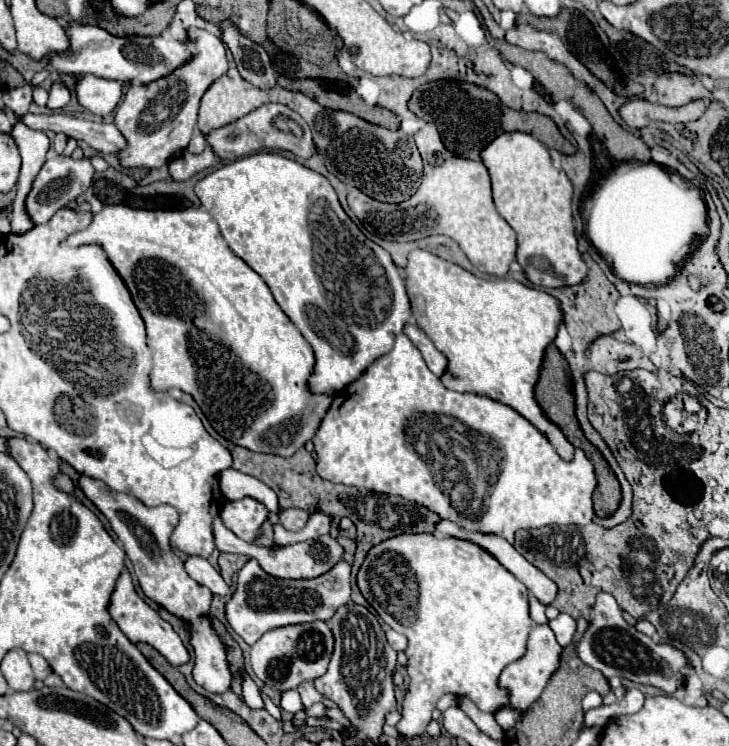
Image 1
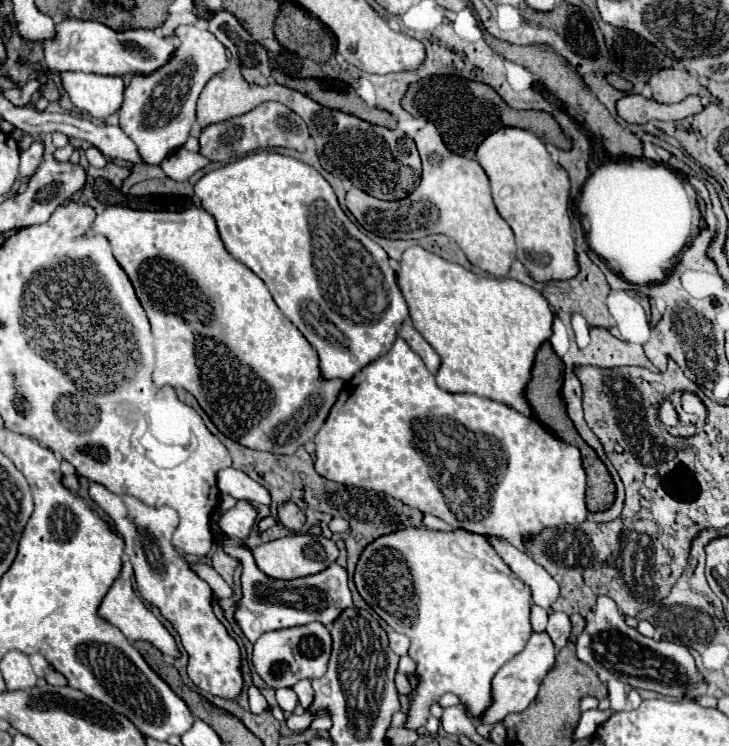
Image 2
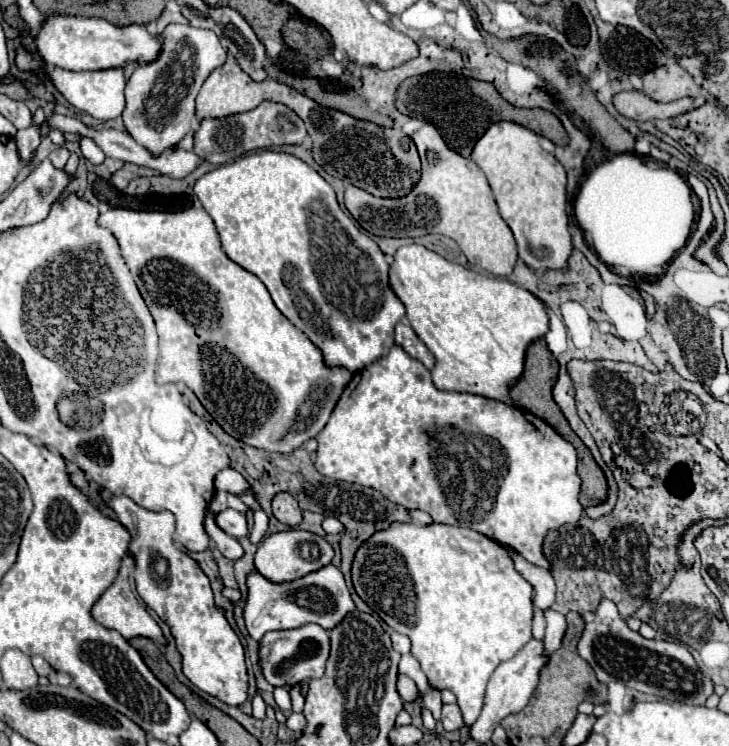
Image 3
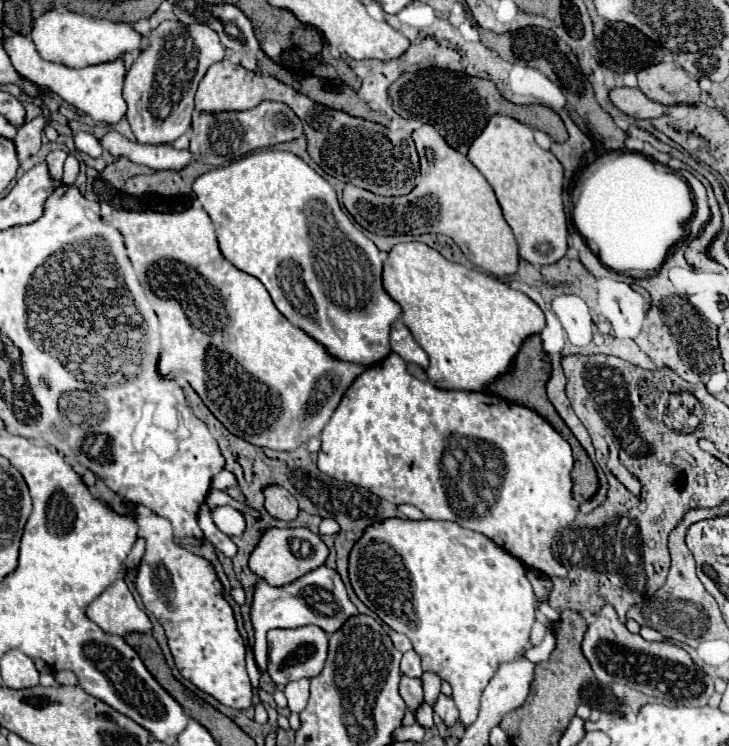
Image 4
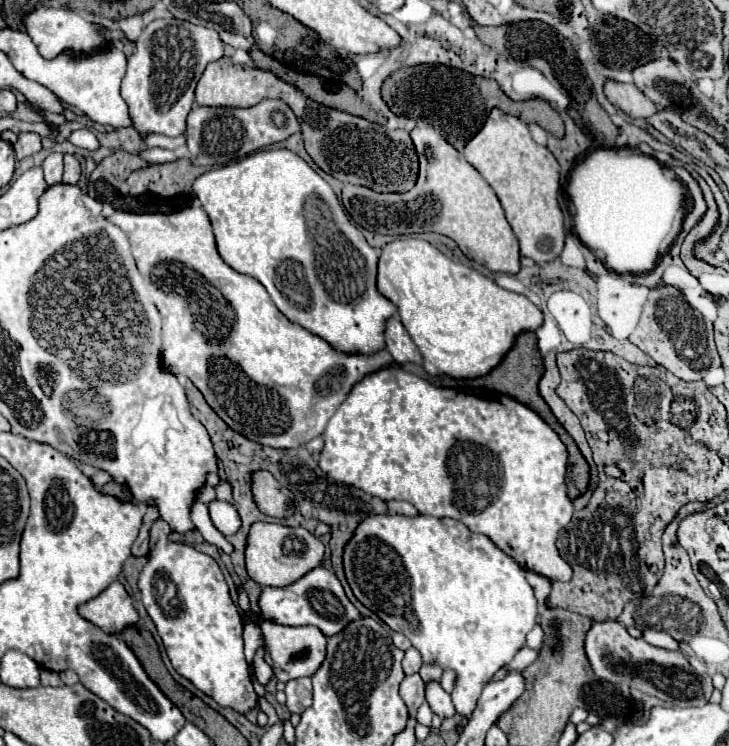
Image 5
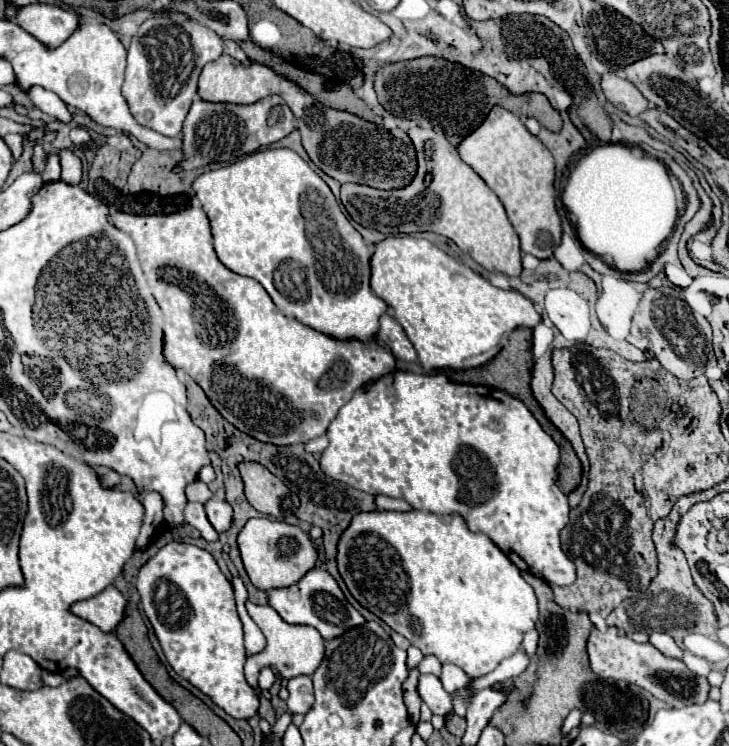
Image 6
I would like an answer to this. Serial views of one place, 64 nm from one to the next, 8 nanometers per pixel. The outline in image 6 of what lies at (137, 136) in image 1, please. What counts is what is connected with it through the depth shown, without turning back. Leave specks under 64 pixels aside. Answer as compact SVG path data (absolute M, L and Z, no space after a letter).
M174 14L170 18L146 20L128 48L126 80L122 86L122 96L136 122L164 136L178 136L196 96L196 82L204 64L216 60L220 54L222 38L186 16Z

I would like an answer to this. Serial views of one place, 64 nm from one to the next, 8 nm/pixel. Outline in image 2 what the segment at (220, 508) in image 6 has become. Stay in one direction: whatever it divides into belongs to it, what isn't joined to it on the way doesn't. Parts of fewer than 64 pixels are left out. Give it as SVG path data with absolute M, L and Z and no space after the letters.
M238 500L234 508L230 508L222 514L220 528L236 540L246 540L248 534L252 532L256 518L258 518L256 508L248 500Z

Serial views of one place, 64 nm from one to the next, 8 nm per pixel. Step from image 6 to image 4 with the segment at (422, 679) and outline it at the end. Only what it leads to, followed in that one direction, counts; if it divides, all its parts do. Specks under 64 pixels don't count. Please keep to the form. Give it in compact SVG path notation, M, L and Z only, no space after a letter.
M440 694L440 698L434 704L434 712L442 718L442 722L446 726L452 726L452 724L458 722L458 708L456 708L456 704L454 704L452 698L446 698L446 696Z

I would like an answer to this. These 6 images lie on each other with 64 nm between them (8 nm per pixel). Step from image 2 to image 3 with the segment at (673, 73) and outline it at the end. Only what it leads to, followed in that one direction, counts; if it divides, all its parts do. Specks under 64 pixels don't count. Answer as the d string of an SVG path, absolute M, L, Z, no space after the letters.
M678 64L660 66L642 78L644 92L656 102L674 102L684 96L702 96L702 86Z

